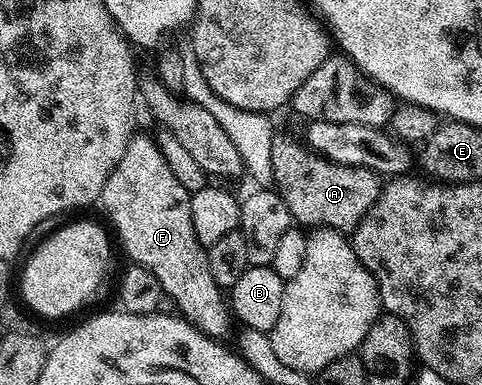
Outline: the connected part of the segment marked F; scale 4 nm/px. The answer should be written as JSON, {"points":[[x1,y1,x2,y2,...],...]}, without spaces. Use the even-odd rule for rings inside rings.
{"points":[[133,134,126,145,126,153,122,153,122,161,118,161,110,173,99,202,104,203,105,213,112,218,116,235,130,257,128,259,154,273,163,294,176,302,175,310,205,335,224,337,228,331,228,319,230,323,230,307,225,292,214,281,214,277,210,277,207,250,200,244,198,237,194,237,194,221,190,221,190,192,178,182,174,173,170,173,170,165,166,163,166,157,162,157,159,142,155,138]]}

